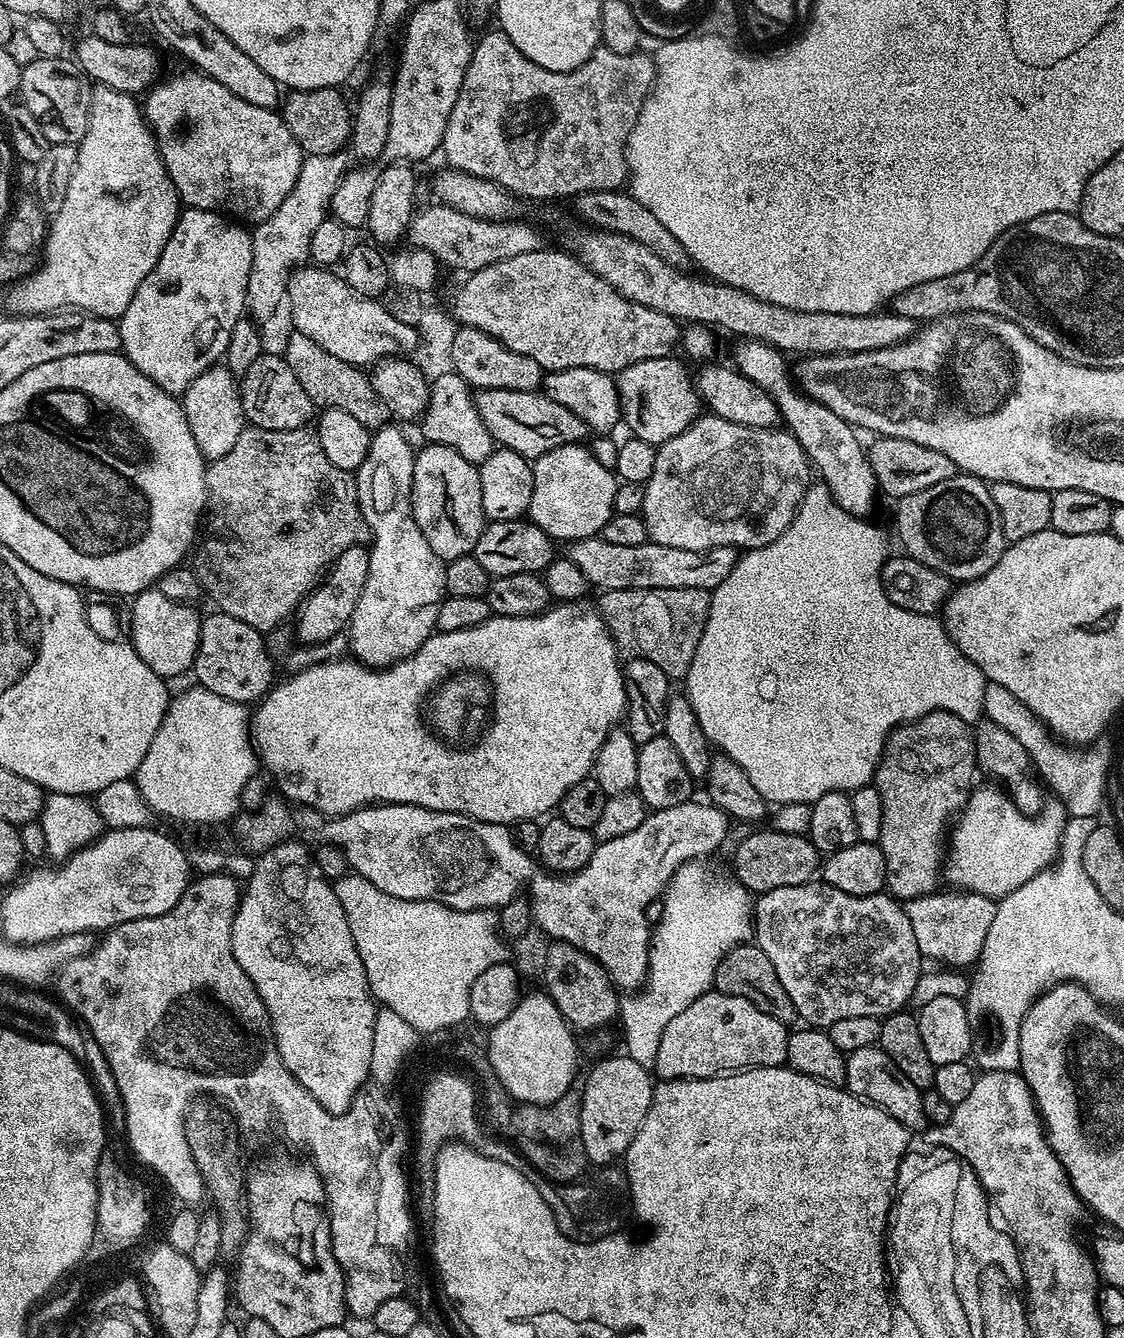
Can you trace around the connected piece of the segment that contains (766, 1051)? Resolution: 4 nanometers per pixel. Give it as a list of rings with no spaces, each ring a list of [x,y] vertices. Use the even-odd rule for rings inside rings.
[[[713,990],[690,1002],[682,1014],[667,1023],[658,1045],[654,1072],[661,1081],[705,1080],[707,1076],[749,1068],[778,1068],[786,1061],[789,1031],[789,1025],[770,1018],[770,1014],[762,1014],[762,1010],[746,1002],[746,998],[734,998]]]

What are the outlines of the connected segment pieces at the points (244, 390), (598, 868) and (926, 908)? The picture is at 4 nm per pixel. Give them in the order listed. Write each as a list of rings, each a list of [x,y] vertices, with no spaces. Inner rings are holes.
[[[262,354],[258,362],[246,370],[239,381],[240,401],[244,407],[244,419],[251,427],[262,430],[298,430],[313,419],[314,407],[294,371],[284,360],[283,355],[268,356]],[[313,413],[313,416],[312,416]],[[312,416],[312,417],[311,417]]]
[[[689,798],[684,804],[678,806],[670,806],[669,808],[657,808],[649,811],[644,817],[642,826],[638,826],[638,830],[630,830],[630,834],[622,834],[622,838],[610,838],[597,843],[596,848],[592,852],[590,862],[586,862],[584,868],[579,868],[576,872],[567,874],[553,874],[547,870],[539,870],[536,872],[537,865],[534,863],[533,857],[529,853],[523,852],[516,844],[515,835],[510,831],[507,824],[491,824],[490,822],[482,822],[475,820],[472,816],[466,814],[458,814],[457,812],[435,812],[434,810],[426,810],[422,806],[414,806],[413,804],[374,804],[366,808],[358,808],[355,812],[347,812],[345,816],[333,816],[331,818],[321,818],[319,815],[309,815],[308,828],[312,832],[316,832],[317,841],[325,844],[333,844],[342,850],[342,854],[346,854],[346,862],[349,869],[355,875],[366,878],[366,882],[374,882],[374,886],[378,886],[378,890],[382,890],[386,894],[394,894],[394,898],[406,898],[407,900],[433,900],[439,904],[450,906],[454,910],[466,910],[473,912],[474,910],[499,910],[504,907],[504,904],[511,902],[516,896],[521,895],[522,887],[528,880],[528,890],[526,896],[531,901],[532,918],[535,927],[540,927],[549,937],[552,942],[569,944],[578,950],[582,950],[586,954],[590,954],[601,964],[608,972],[608,977],[612,983],[620,990],[636,990],[643,985],[648,979],[648,946],[650,943],[650,920],[648,924],[648,907],[652,903],[655,905],[661,899],[662,893],[667,888],[668,883],[672,881],[673,874],[677,870],[690,864],[699,861],[700,856],[708,856],[724,839],[728,836],[728,824],[730,825],[730,817],[724,813],[721,808],[716,807],[711,802],[703,802],[699,804],[696,798]]]
[[[948,890],[946,894],[935,892],[909,900],[905,908],[923,957],[944,960],[956,968],[967,968],[975,965],[980,958],[987,931],[997,913],[996,905],[993,897]]]

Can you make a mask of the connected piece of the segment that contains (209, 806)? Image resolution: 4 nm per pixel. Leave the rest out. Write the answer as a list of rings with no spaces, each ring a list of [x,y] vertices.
[[[199,686],[191,687],[186,689],[181,696],[171,697],[166,714],[158,726],[158,734],[154,734],[154,742],[150,742],[150,750],[146,750],[146,758],[142,758],[142,766],[138,766],[134,779],[142,798],[152,807],[157,817],[165,816],[166,819],[173,820],[176,824],[224,824],[228,819],[229,823],[241,811],[239,795],[242,792],[242,786],[248,778],[257,775],[258,772],[258,757],[250,735],[250,712],[245,705],[222,698],[210,690]]]

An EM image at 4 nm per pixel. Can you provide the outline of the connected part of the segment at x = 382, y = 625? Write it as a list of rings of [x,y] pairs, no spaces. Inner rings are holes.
[[[383,426],[372,432],[372,441],[368,447],[366,458],[362,462],[362,466],[356,469],[354,479],[356,482],[356,493],[358,494],[358,502],[362,514],[368,523],[368,531],[372,537],[368,553],[370,554],[370,574],[366,574],[366,586],[362,586],[362,598],[358,598],[358,606],[354,606],[354,614],[351,622],[348,623],[346,629],[346,637],[348,636],[348,644],[352,647],[351,655],[360,663],[368,665],[370,668],[388,668],[392,664],[397,664],[400,660],[404,660],[407,656],[413,656],[422,646],[422,642],[426,642],[436,632],[436,619],[438,618],[438,606],[445,598],[444,591],[444,565],[445,561],[438,558],[438,554],[434,554],[434,550],[430,550],[430,542],[426,542],[426,538],[422,538],[422,530],[418,530],[418,522],[414,522],[414,514],[412,513],[412,483],[414,482],[414,448],[408,445],[408,440],[393,426]]]

